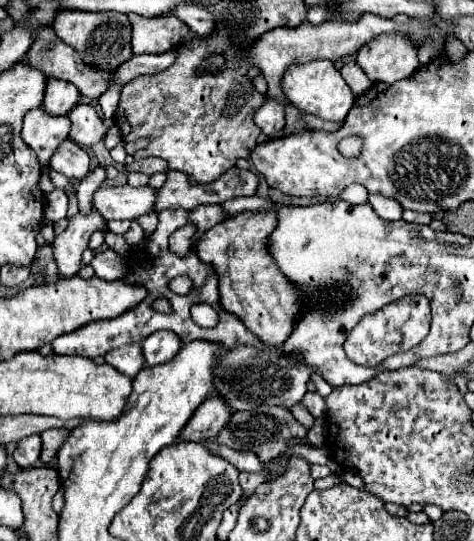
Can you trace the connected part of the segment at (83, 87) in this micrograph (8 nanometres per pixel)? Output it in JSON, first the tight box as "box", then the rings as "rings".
{"box":[27,29,113,101],"rings":[[[41,29],[37,35],[37,41],[33,43],[33,47],[27,51],[33,53],[31,57],[31,65],[35,65],[37,69],[43,69],[43,73],[47,77],[55,77],[55,79],[63,79],[73,83],[81,95],[97,101],[109,87],[111,79],[113,79],[113,71],[99,71],[99,69],[91,69],[89,65],[85,65],[79,57],[79,53],[75,53],[75,49],[71,49],[69,45],[65,45],[53,29]]]}

